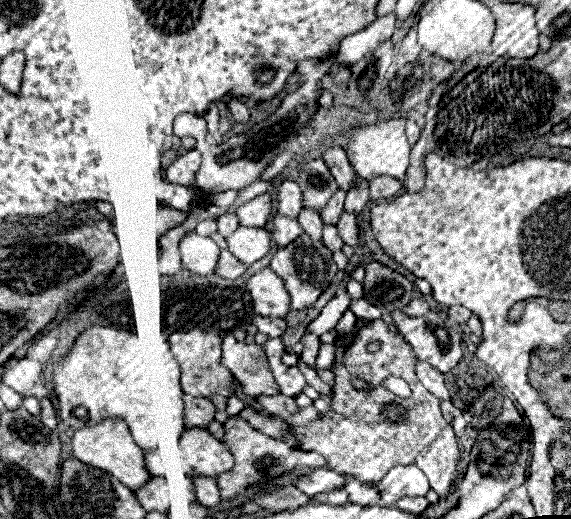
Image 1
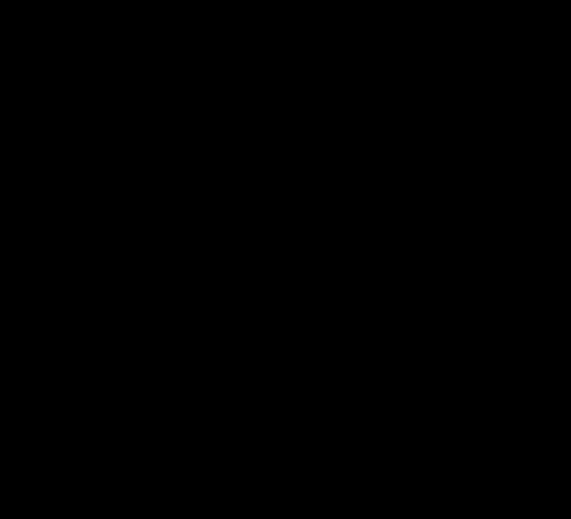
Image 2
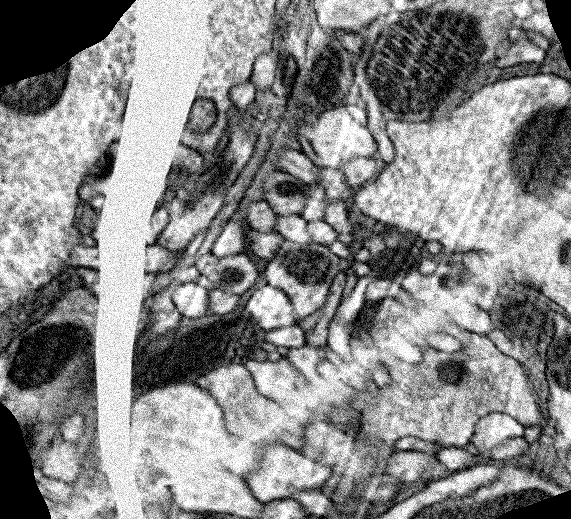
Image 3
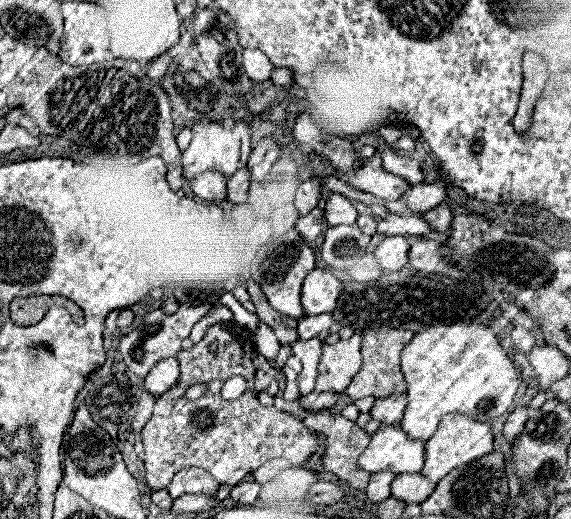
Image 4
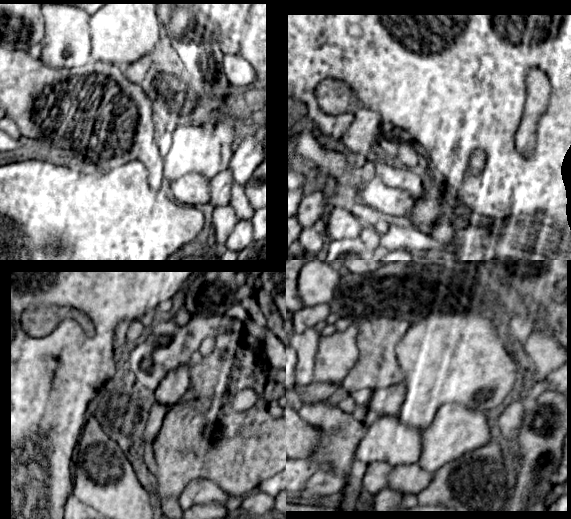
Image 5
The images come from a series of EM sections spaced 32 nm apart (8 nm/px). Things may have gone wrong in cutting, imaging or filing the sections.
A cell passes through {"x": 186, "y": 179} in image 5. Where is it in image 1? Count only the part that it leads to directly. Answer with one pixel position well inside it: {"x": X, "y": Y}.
{"x": 383, "y": 188}

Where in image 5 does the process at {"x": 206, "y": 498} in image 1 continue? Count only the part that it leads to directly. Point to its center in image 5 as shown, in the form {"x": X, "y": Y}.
{"x": 375, "y": 478}

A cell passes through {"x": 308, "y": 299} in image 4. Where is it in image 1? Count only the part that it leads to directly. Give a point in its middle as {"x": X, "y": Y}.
{"x": 269, "y": 299}

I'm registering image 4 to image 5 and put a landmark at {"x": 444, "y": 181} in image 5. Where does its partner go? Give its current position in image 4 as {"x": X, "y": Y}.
{"x": 442, "y": 166}

